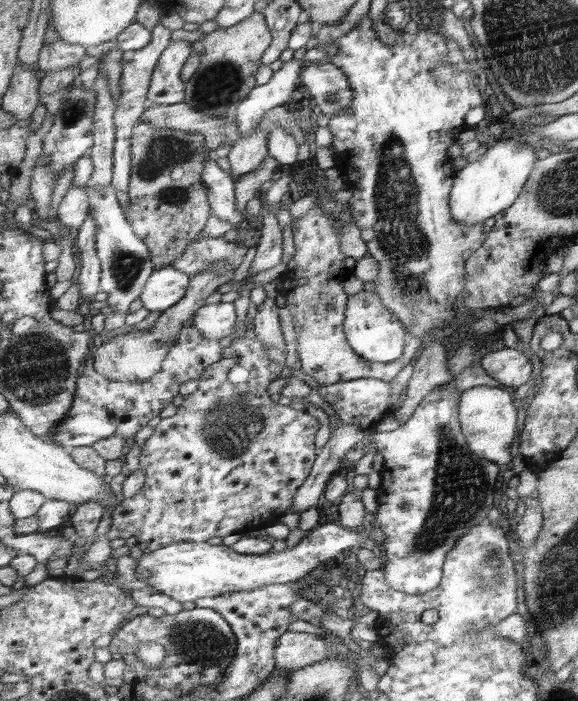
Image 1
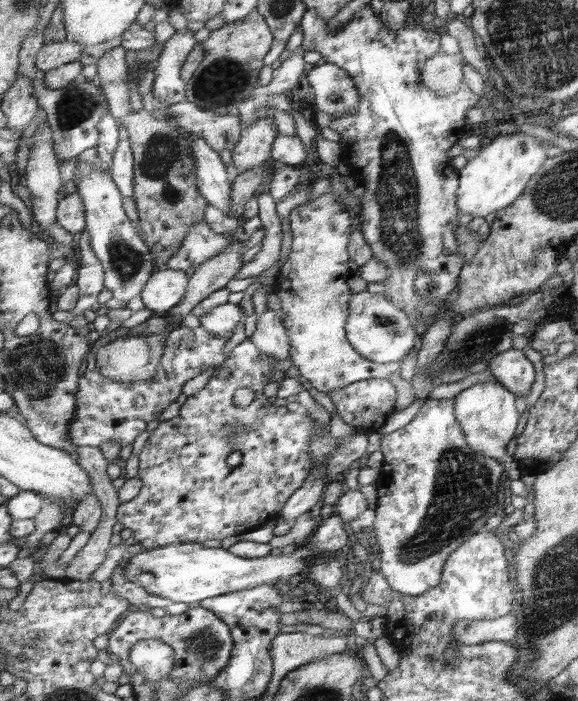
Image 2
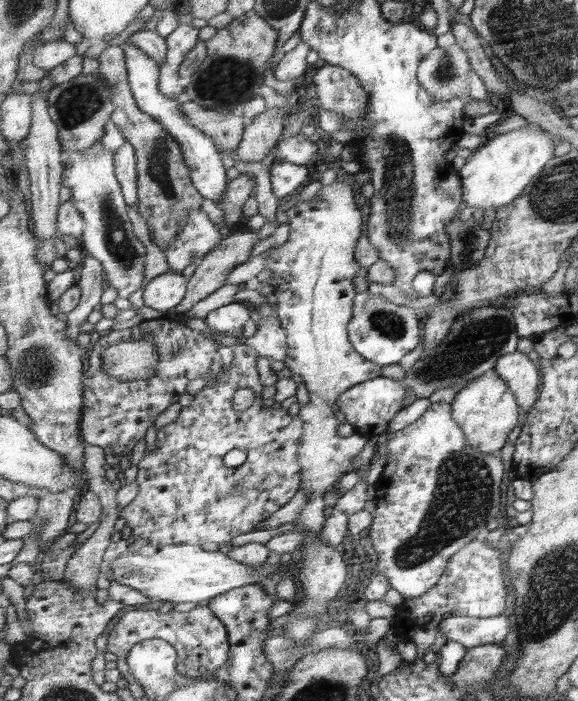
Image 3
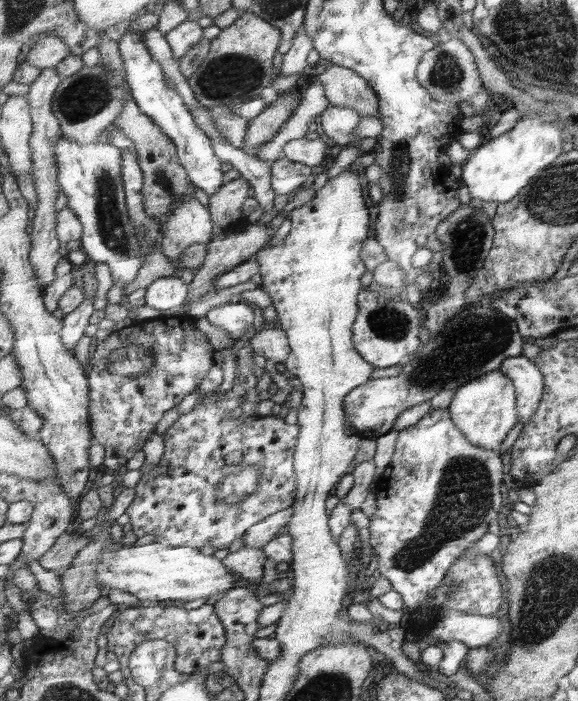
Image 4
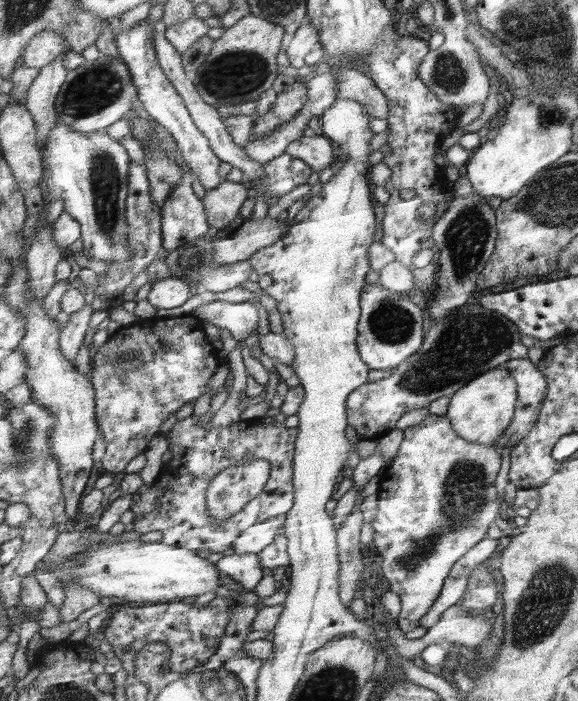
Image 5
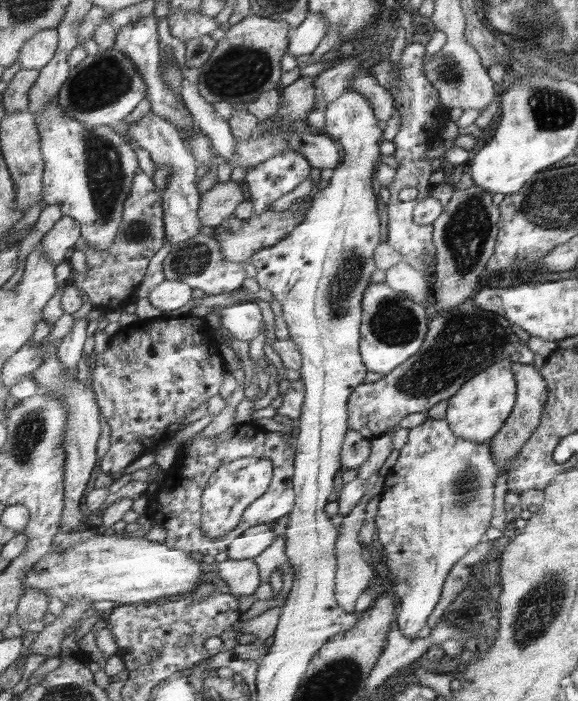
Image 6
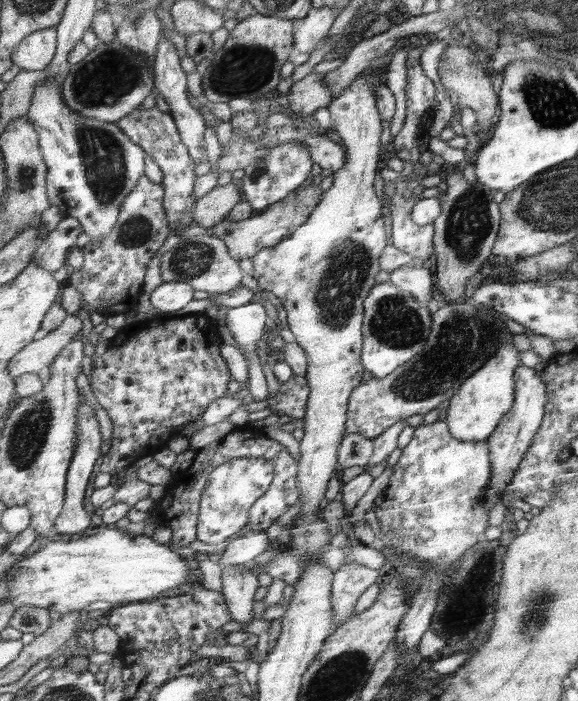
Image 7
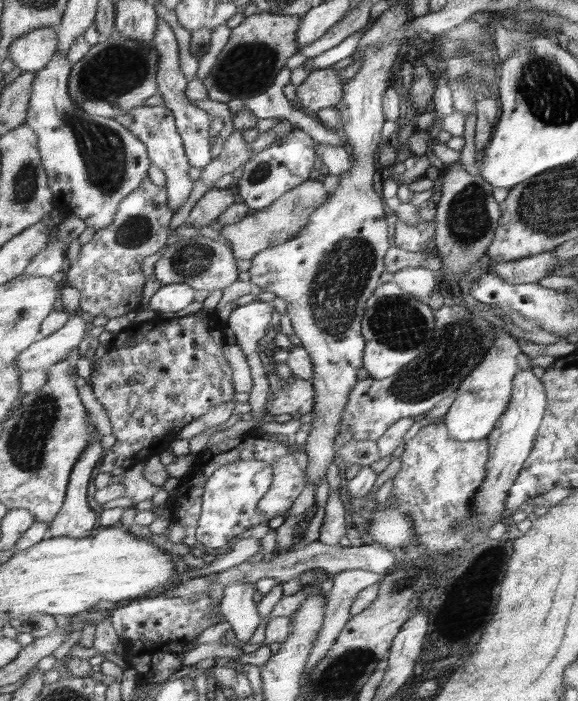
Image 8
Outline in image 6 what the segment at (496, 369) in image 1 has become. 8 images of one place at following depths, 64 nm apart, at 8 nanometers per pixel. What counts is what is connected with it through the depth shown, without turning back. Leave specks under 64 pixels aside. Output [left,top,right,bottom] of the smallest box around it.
[490,362,549,472]

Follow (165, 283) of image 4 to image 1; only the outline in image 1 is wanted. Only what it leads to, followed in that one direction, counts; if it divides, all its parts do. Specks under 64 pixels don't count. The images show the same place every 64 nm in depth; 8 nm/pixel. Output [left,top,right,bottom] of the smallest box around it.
[140,266,191,313]

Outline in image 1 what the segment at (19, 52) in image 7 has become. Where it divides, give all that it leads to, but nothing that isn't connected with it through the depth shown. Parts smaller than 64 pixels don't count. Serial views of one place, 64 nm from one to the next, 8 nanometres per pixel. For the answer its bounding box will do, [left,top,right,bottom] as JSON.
[37,41,87,73]

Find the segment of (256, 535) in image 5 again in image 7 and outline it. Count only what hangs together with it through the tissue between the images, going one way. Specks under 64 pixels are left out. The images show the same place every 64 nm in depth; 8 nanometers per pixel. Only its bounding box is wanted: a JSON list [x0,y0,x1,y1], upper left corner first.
[219,527,272,569]

